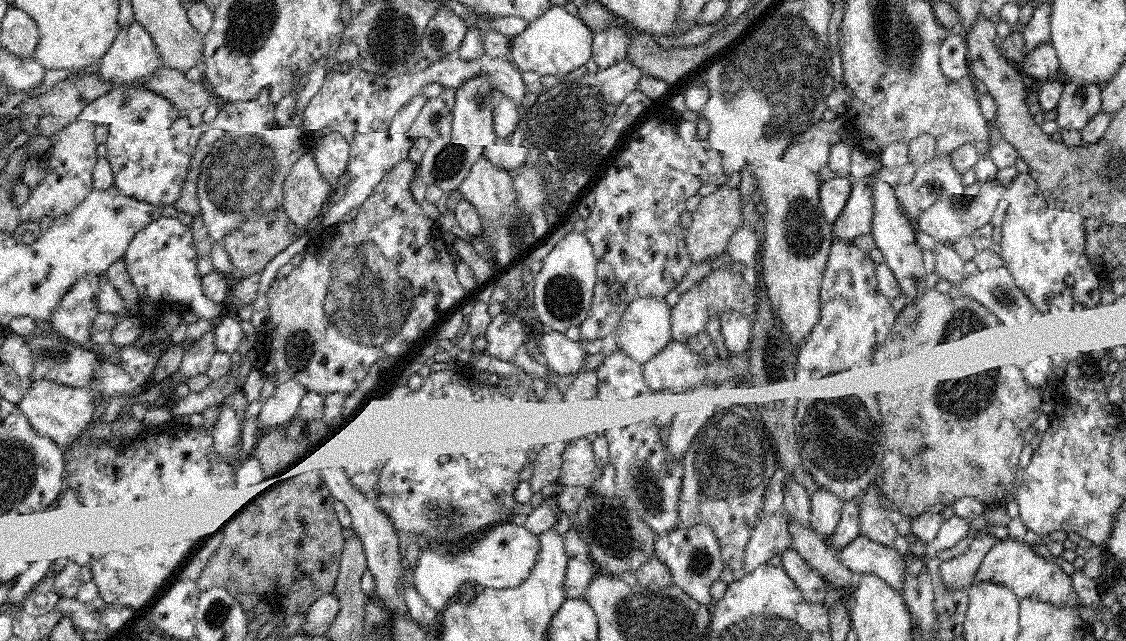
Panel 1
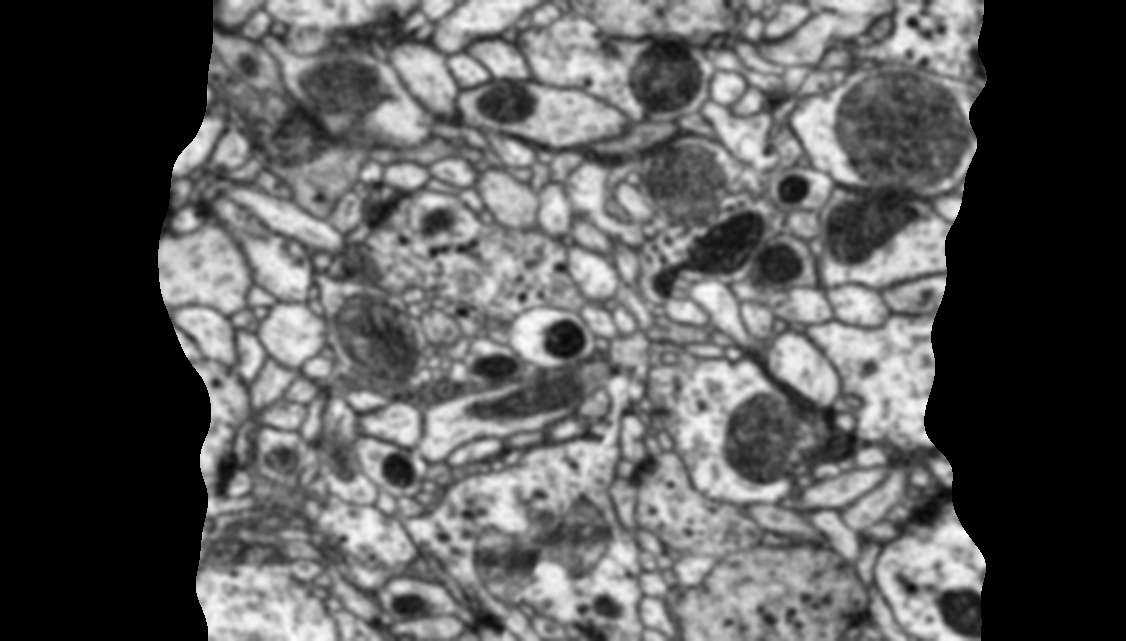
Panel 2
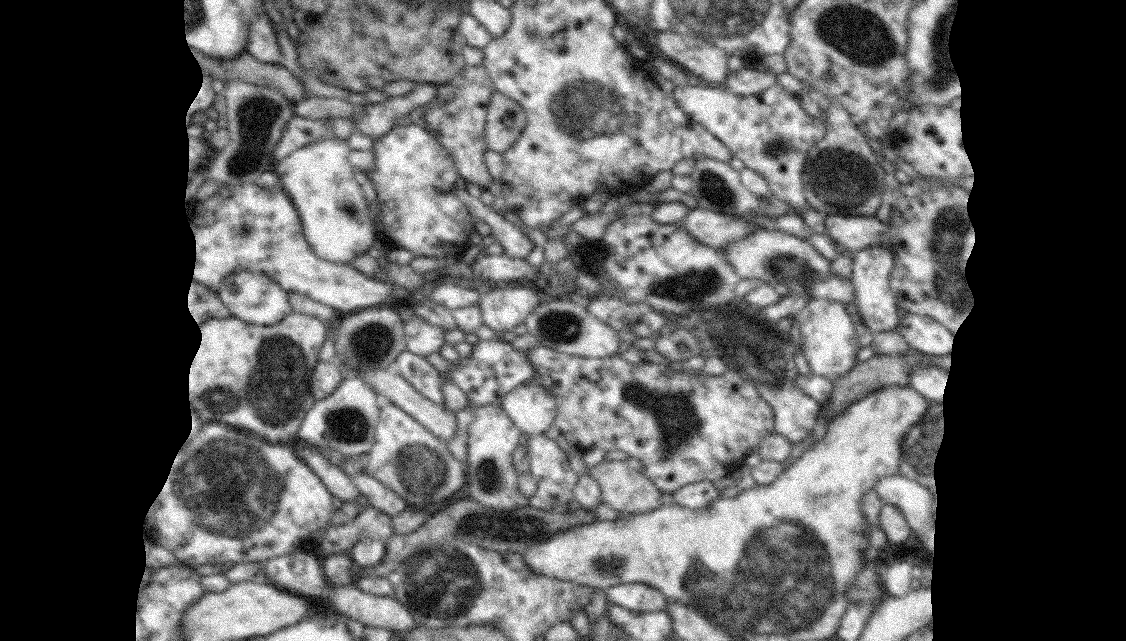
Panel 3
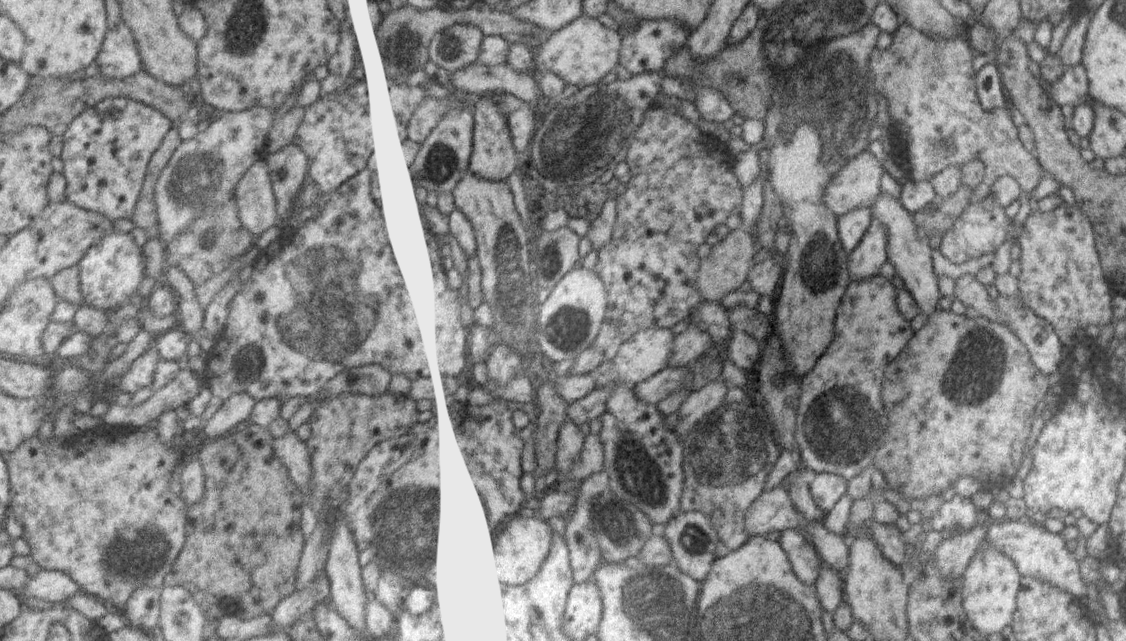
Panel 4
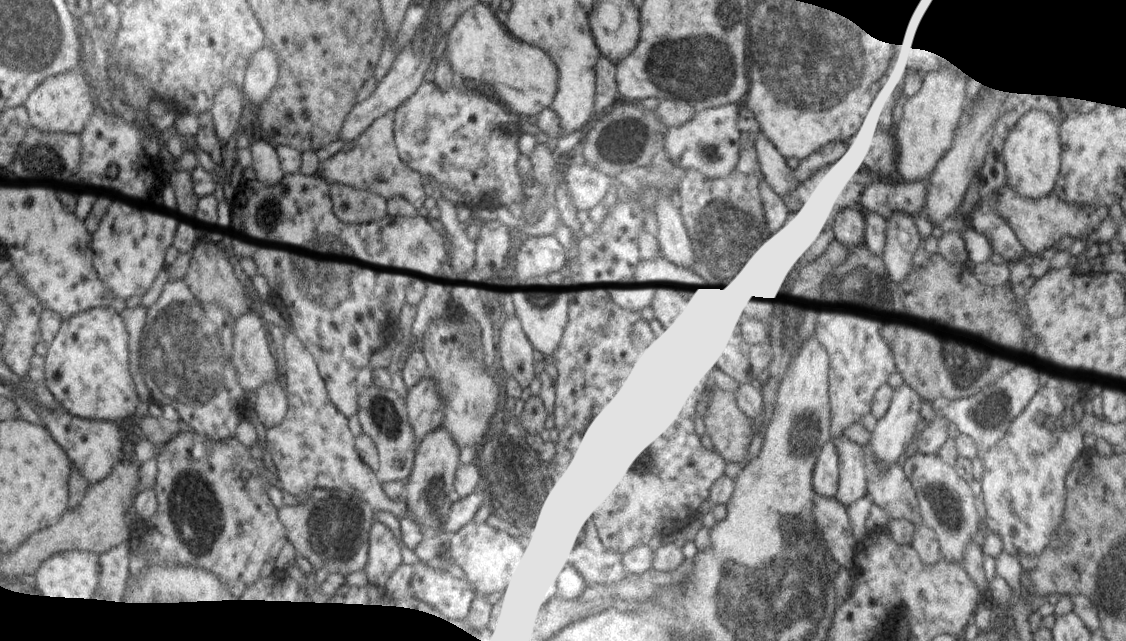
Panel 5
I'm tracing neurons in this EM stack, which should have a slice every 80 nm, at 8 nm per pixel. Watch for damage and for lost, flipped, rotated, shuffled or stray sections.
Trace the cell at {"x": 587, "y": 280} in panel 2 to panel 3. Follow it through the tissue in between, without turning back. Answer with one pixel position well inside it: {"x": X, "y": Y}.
{"x": 532, "y": 409}

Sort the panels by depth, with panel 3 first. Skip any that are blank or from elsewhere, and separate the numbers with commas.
3, 5, 1, 4, 2

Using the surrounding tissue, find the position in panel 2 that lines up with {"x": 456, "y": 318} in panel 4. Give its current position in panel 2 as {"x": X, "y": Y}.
{"x": 554, "y": 449}

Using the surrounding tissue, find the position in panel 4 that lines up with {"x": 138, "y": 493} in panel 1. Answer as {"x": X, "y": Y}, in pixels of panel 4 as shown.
{"x": 86, "y": 504}

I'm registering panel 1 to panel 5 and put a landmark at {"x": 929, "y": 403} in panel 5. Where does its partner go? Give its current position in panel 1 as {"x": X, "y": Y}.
{"x": 937, "y": 289}

